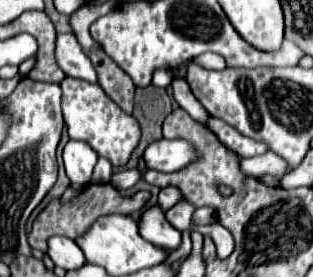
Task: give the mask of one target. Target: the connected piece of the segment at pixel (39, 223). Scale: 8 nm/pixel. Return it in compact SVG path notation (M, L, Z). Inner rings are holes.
M89 183L77 197L73 197L69 203L63 203L61 197L53 199L33 221L31 233L29 233L29 245L37 251L47 251L47 239L53 235L63 235L69 239L75 239L79 235L83 235L91 223L101 217L101 215L109 215L109 213L123 213L129 215L131 211L143 209L143 205L149 201L149 193L147 191L139 191L133 197L123 197L111 183Z

